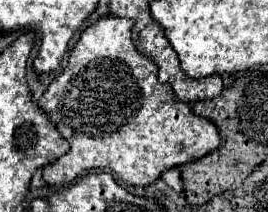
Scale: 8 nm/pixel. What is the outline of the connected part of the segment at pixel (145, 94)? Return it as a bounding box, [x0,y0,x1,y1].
[39,16,221,186]

